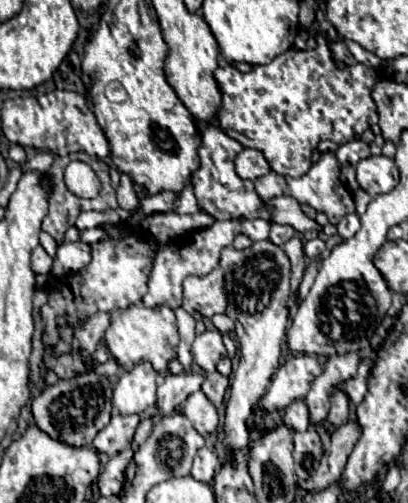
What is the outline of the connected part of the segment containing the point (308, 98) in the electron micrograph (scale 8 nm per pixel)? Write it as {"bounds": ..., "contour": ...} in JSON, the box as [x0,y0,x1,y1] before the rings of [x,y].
{"bounds":[215,30,377,178],"contour":[[[317,30],[315,34],[317,48],[315,50],[287,50],[275,56],[269,64],[255,66],[251,72],[243,74],[237,68],[217,68],[215,78],[223,92],[223,108],[217,116],[219,128],[243,144],[245,148],[257,148],[265,154],[273,172],[281,176],[299,178],[309,170],[307,160],[311,162],[311,154],[321,140],[331,140],[335,144],[345,144],[355,136],[361,136],[377,122],[377,108],[371,98],[373,84],[377,80],[377,70],[365,64],[347,66],[347,70],[339,70],[333,62],[329,44]]]}

